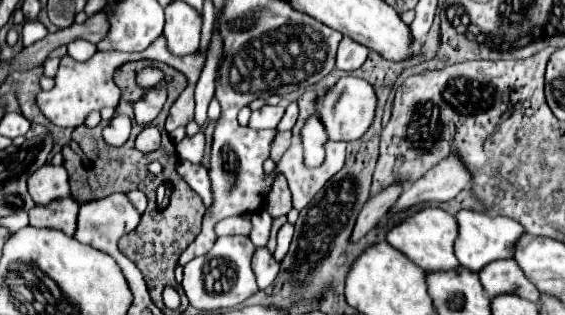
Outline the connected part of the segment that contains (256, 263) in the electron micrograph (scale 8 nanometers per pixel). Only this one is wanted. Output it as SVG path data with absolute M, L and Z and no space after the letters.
M257 249L253 255L253 271L257 277L259 289L267 289L279 273L279 263L275 263L273 255L267 249Z

